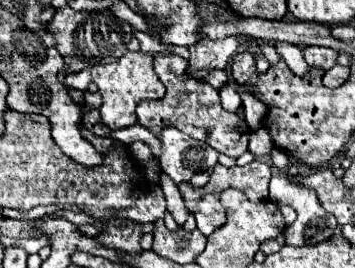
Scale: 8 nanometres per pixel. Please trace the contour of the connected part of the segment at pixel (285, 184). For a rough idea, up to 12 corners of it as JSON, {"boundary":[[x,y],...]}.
{"boundary":[[275,175],[273,203],[289,203],[297,221],[287,245],[317,245],[337,229],[313,189]]}

